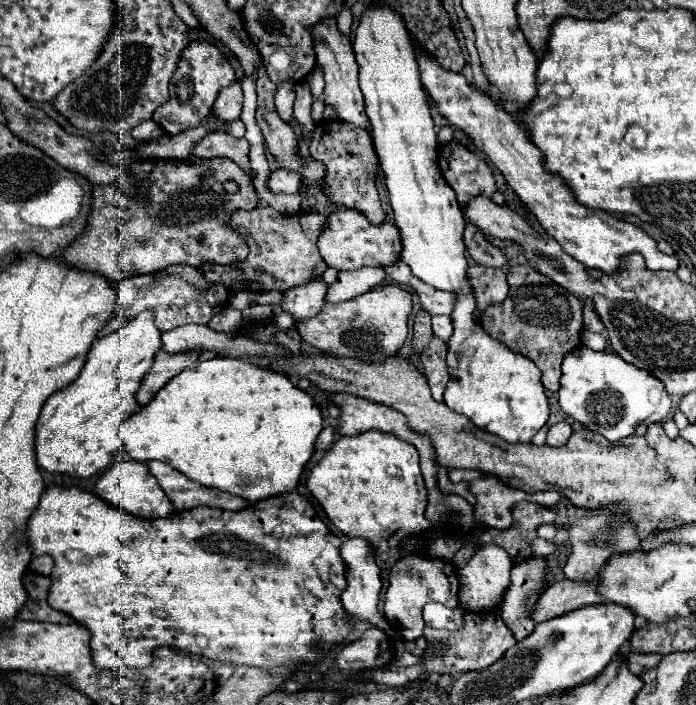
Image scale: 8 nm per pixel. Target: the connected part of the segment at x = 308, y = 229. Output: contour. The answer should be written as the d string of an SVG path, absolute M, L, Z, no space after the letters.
M257 206L255 210L237 210L231 214L231 226L245 238L249 246L249 258L235 266L221 264L201 264L199 270L203 278L211 284L223 284L229 290L245 288L253 292L285 292L293 286L305 284L315 276L321 276L327 268L317 250L317 238L325 224L325 214L297 212L281 214L269 206Z

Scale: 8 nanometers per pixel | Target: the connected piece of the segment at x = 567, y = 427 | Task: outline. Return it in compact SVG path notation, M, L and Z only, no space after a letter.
M557 422L557 424L553 424L551 428L549 428L549 434L547 434L547 444L549 446L563 446L563 444L567 444L567 440L569 440L569 436L571 436L571 424L567 424L567 422Z

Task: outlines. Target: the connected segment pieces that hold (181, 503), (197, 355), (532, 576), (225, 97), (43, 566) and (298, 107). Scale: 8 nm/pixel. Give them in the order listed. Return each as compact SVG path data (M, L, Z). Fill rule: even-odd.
M149 460L145 464L147 470L159 480L159 486L163 488L175 510L189 510L199 504L223 510L241 510L247 506L247 500L243 500L241 496L201 486L167 464L161 464L157 460Z
M157 352L153 358L153 366L143 380L139 392L137 392L137 404L145 406L147 402L153 400L153 396L171 380L175 378L181 370L187 366L193 366L197 362L213 358L213 352L185 352L185 354L167 354L167 352Z
M527 558L523 562L517 562L511 570L511 584L501 604L503 610L501 616L517 640L527 638L535 628L533 620L529 620L529 612L539 600L543 578L545 578L543 558Z
M235 80L235 84L229 84L227 88L223 88L223 92L219 92L213 104L213 112L223 120L233 122L239 118L241 106L243 106L243 92L239 80Z
M35 556L31 560L31 570L35 570L37 574L49 576L51 574L51 568L53 568L53 560L49 556Z
M309 78L301 80L295 86L295 108L293 108L293 118L301 124L303 134L311 132L315 128L315 122L311 120L311 92L309 92Z

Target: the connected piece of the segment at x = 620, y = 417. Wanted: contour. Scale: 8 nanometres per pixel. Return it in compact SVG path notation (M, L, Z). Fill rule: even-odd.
M579 346L563 358L561 370L561 388L557 392L559 406L587 428L595 428L609 442L631 436L639 424L665 422L671 416L673 402L665 392L663 382L625 362L615 352L595 352Z

